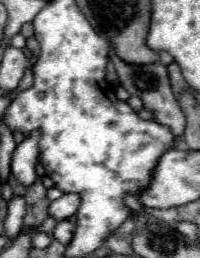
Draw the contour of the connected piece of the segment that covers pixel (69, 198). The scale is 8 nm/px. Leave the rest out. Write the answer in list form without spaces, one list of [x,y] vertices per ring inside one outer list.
[[[66,193],[60,199],[56,199],[56,201],[50,203],[48,213],[54,219],[62,221],[62,219],[70,219],[78,211],[78,207],[80,207],[80,195],[78,193]]]

